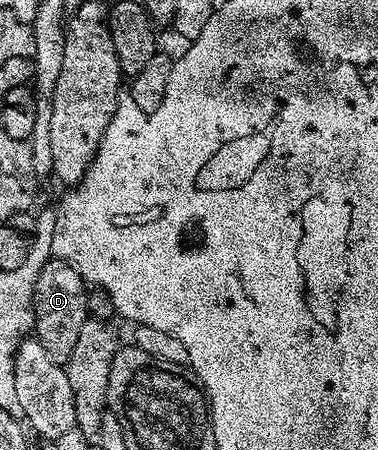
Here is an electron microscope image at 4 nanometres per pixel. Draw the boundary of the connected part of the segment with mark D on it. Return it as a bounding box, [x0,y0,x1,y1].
[33,257,90,362]

